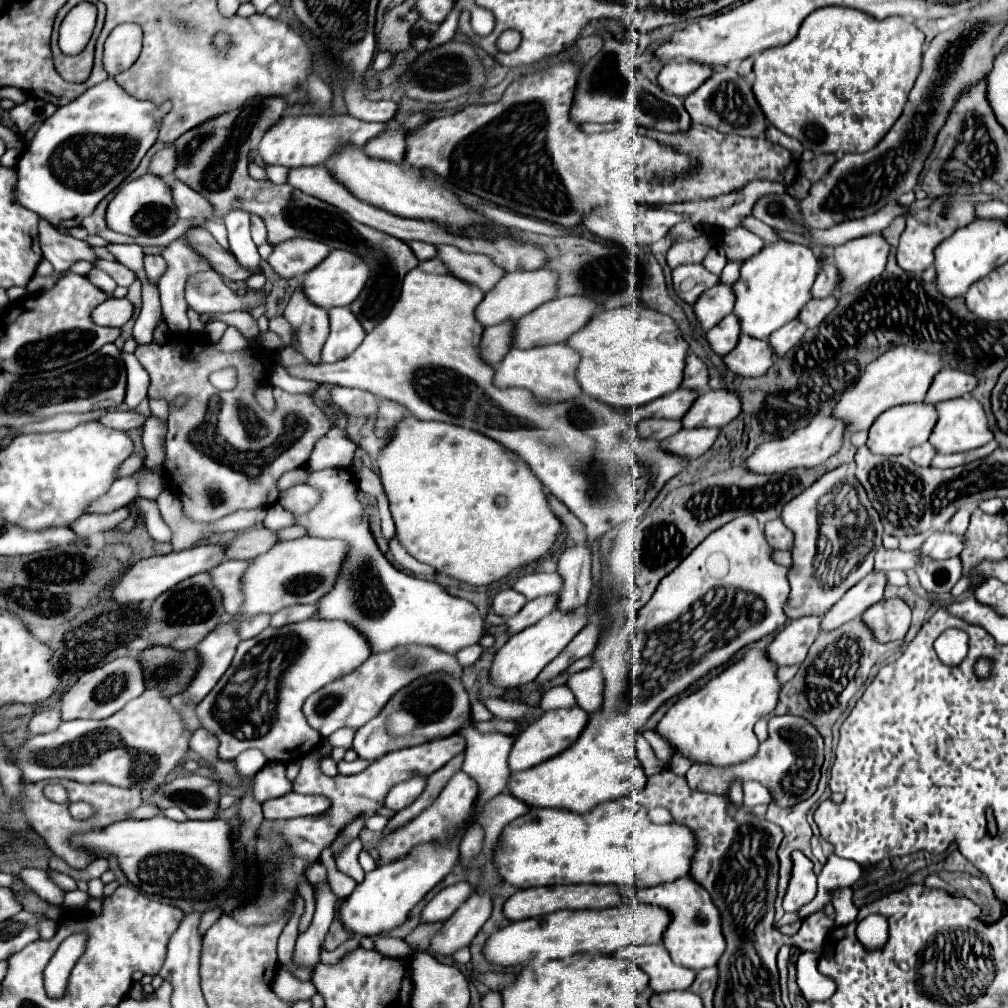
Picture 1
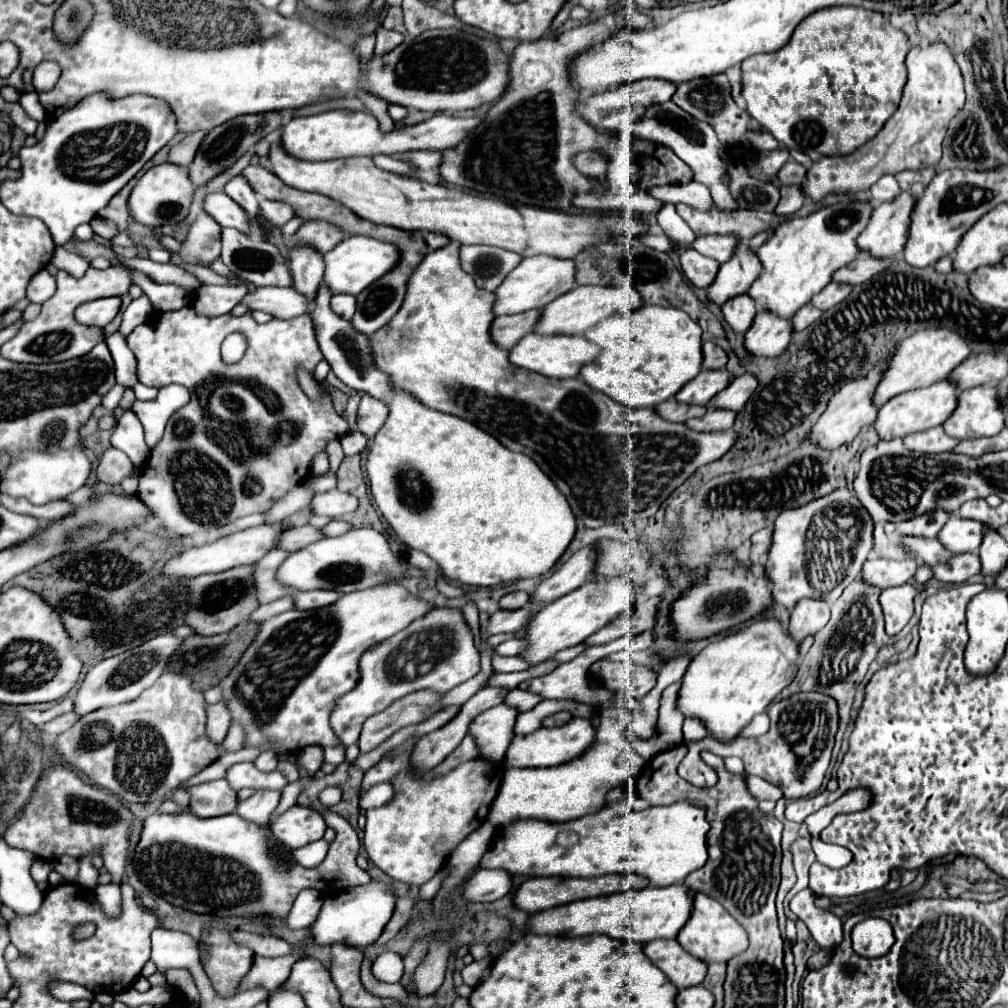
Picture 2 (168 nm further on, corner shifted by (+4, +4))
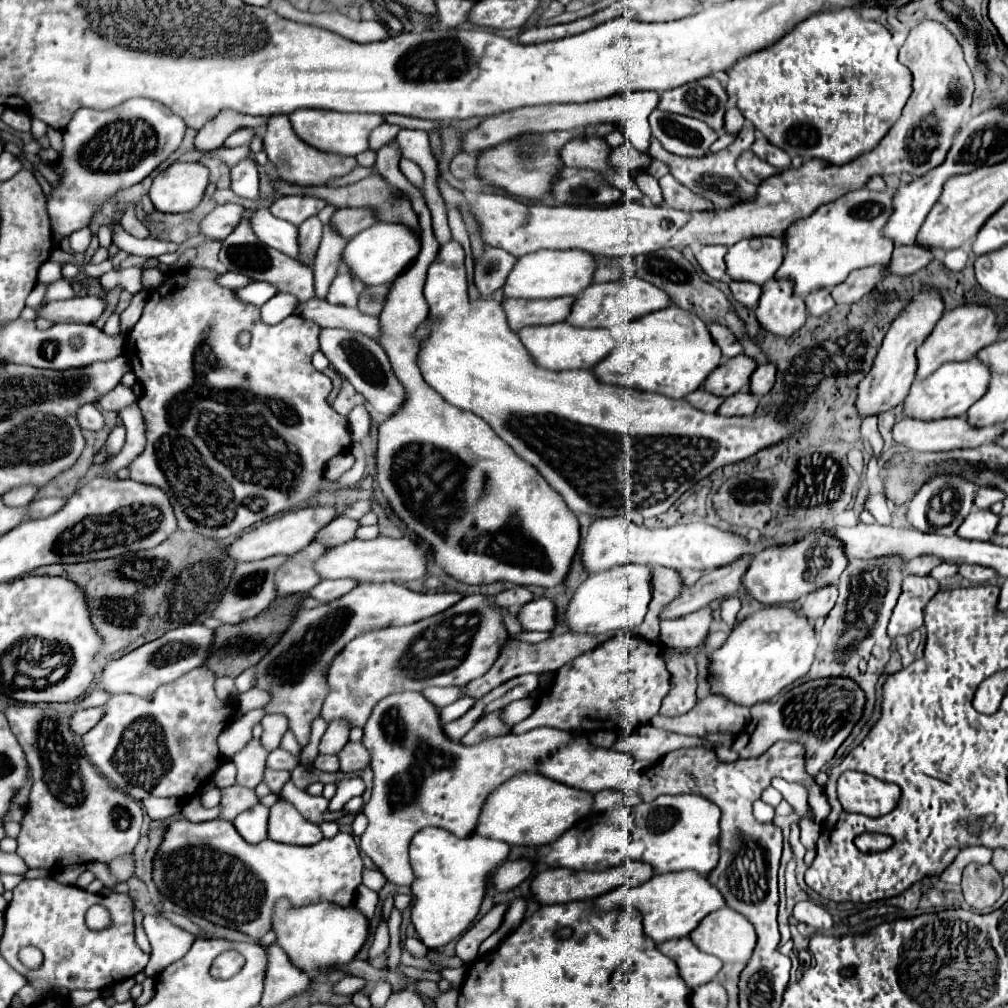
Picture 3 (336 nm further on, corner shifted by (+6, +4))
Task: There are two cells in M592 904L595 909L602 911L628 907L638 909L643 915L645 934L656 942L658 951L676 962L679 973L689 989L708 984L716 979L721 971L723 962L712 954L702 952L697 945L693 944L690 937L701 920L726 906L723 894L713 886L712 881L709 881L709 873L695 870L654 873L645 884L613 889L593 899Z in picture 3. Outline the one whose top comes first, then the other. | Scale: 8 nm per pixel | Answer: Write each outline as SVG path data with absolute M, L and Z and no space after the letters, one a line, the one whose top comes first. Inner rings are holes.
M683 870L654 873L645 884L613 889L607 894L593 899L592 904L594 904L595 909L602 911L628 907L638 909L643 915L645 934L658 945L666 940L690 937L691 932L697 928L701 920L704 920L707 915L712 915L715 911L720 911L726 906L726 901L717 887L713 886L712 881L709 881L709 873Z
M687 936L658 944L658 951L676 962L679 973L689 989L713 981L723 967L723 962L719 958L702 952L693 944L691 937Z

